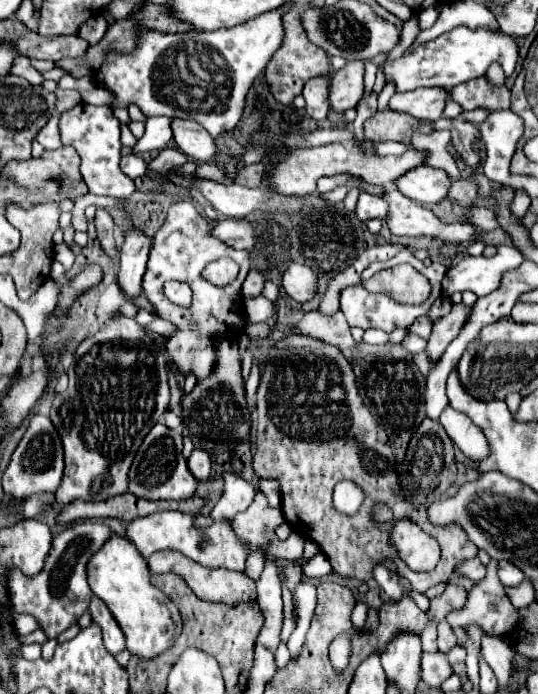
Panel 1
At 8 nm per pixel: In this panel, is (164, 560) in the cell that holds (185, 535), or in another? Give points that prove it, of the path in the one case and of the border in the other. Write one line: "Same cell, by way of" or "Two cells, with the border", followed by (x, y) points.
Two cells, with the border (147, 560), (153, 553), (173, 550), (182, 553), (185, 557), (205, 567), (224, 567), (228, 570), (243, 572)

